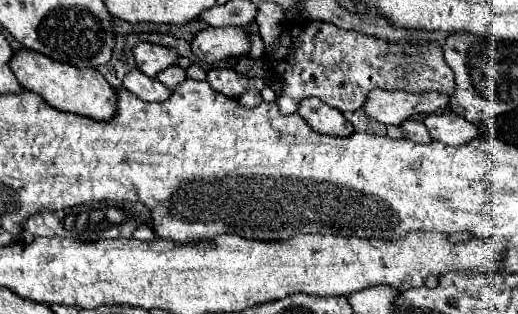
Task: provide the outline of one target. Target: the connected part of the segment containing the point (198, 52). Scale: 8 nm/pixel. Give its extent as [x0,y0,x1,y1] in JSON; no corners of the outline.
[190,27,250,63]

